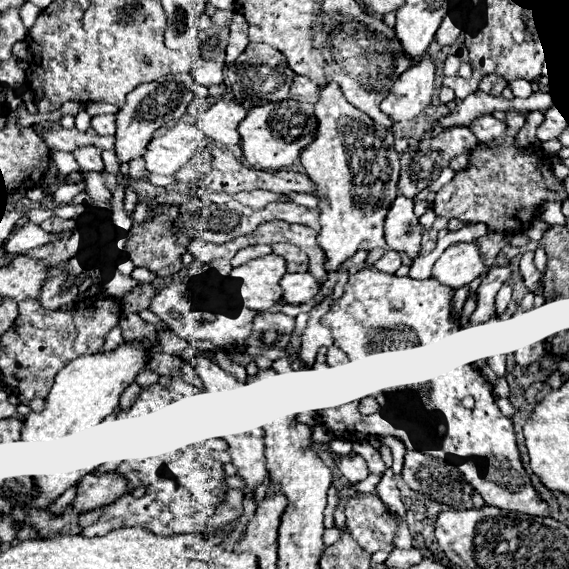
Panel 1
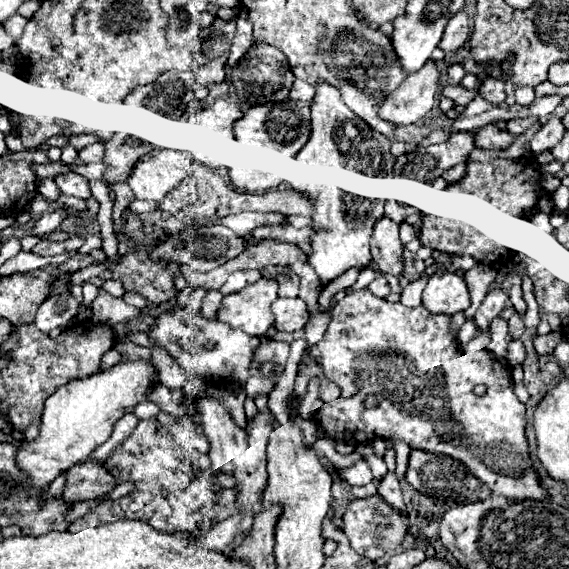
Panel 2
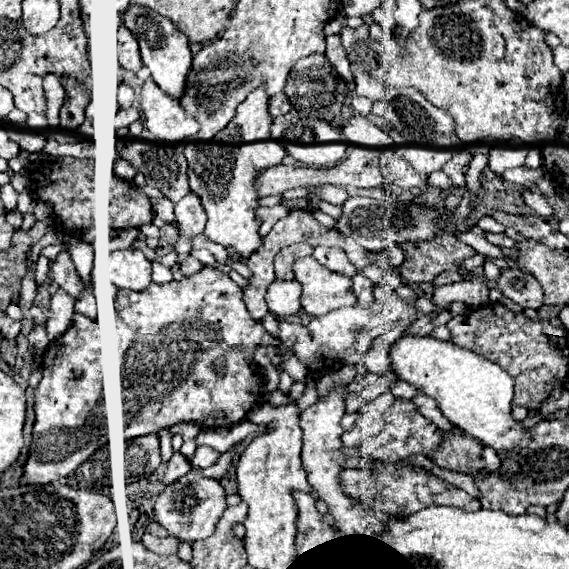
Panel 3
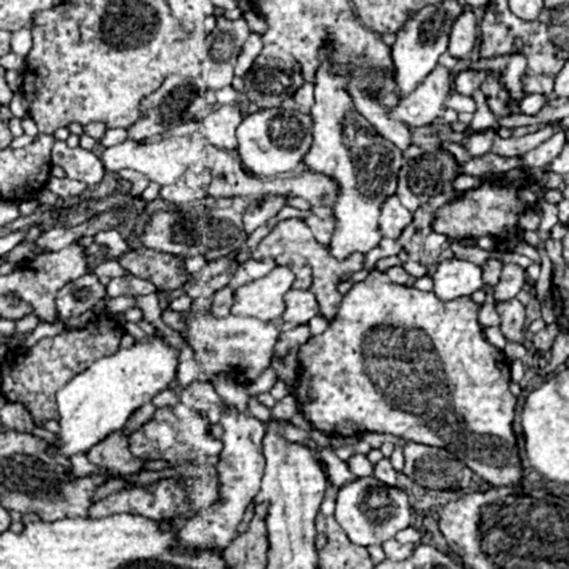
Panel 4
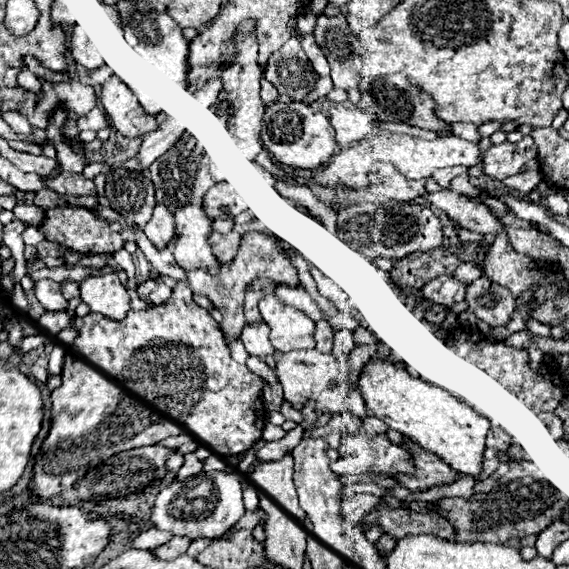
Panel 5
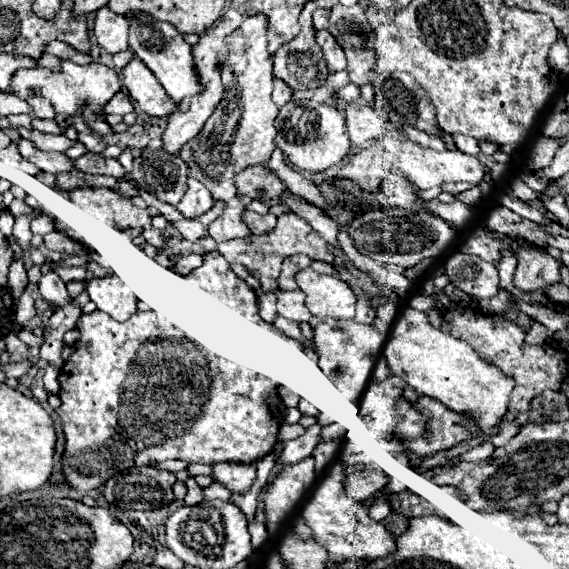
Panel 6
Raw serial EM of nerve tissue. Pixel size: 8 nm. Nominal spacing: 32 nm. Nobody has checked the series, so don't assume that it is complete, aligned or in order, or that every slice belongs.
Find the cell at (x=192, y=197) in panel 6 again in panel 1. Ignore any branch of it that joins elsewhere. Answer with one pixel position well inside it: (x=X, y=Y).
(x=403, y=233)

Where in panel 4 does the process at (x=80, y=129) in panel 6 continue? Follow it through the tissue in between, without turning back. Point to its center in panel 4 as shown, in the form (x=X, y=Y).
(x=480, y=144)

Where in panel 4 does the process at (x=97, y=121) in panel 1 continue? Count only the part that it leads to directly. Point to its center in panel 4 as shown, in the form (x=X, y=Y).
(x=114, y=137)

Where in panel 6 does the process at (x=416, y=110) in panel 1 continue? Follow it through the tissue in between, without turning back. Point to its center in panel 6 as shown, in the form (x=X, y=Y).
(x=143, y=89)

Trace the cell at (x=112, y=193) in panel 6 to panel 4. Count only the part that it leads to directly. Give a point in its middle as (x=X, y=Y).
(x=493, y=210)

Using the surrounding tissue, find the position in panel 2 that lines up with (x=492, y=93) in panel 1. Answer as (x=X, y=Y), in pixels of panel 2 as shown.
(x=494, y=101)

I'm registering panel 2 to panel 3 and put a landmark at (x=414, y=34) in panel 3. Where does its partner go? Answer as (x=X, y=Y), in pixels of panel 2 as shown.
(x=165, y=16)

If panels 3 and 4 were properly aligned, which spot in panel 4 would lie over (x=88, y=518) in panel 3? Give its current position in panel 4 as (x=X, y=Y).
(x=465, y=522)

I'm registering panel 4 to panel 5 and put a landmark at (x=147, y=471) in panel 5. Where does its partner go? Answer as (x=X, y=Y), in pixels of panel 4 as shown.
(x=419, y=469)

